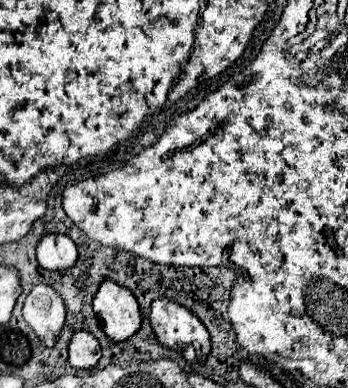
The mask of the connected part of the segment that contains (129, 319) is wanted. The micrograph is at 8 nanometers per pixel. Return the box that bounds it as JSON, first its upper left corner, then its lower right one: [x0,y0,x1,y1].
[93,279,141,343]

